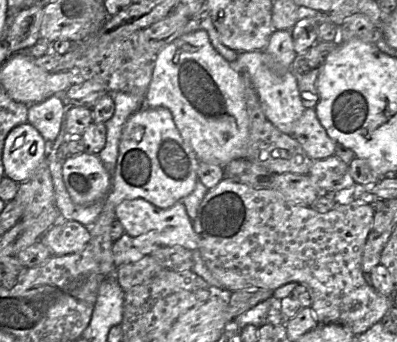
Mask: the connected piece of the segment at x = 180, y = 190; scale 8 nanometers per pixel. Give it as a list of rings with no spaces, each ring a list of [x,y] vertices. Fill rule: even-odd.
[[[144,106],[126,122],[119,144],[119,153],[112,184],[105,196],[105,205],[93,227],[86,225],[91,234],[95,258],[100,272],[105,277],[114,276],[117,266],[114,262],[111,226],[116,219],[116,207],[124,199],[141,197],[153,205],[165,209],[188,196],[196,186],[200,161],[192,148],[183,140],[175,125],[171,111],[166,107],[149,108]],[[136,127],[143,127],[140,141],[132,138]]]

